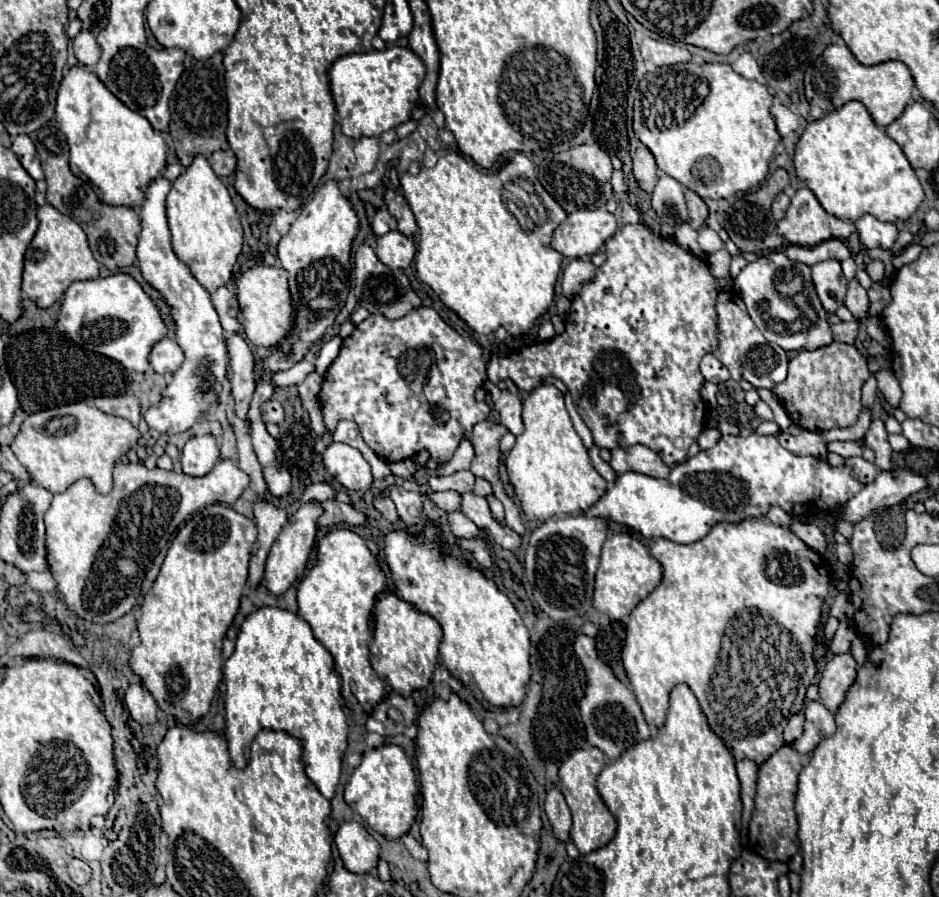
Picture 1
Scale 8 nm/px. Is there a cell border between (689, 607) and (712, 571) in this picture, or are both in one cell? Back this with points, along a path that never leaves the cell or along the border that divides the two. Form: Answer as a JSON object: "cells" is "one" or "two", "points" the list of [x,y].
{"cells":"one","points":[[702,583]]}

